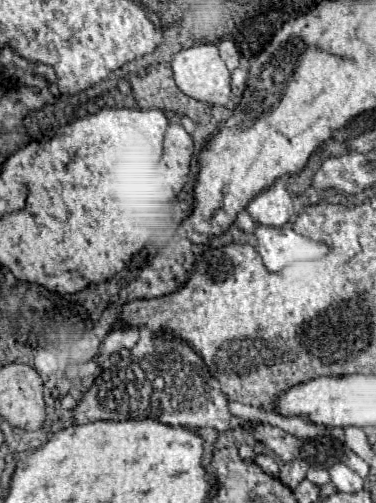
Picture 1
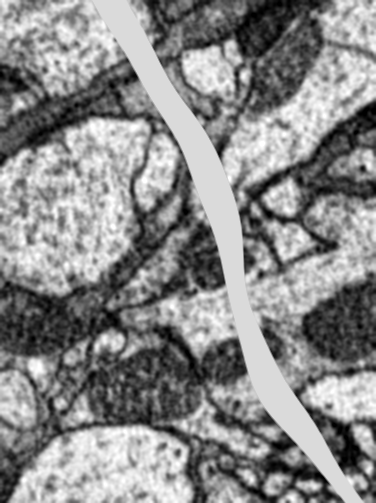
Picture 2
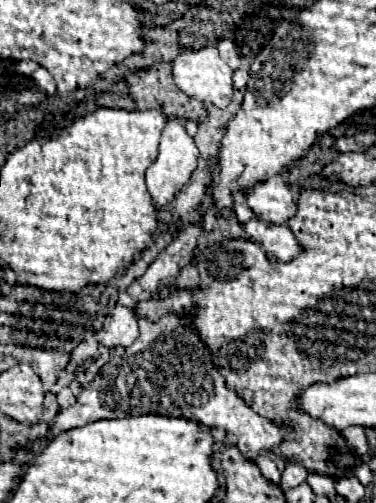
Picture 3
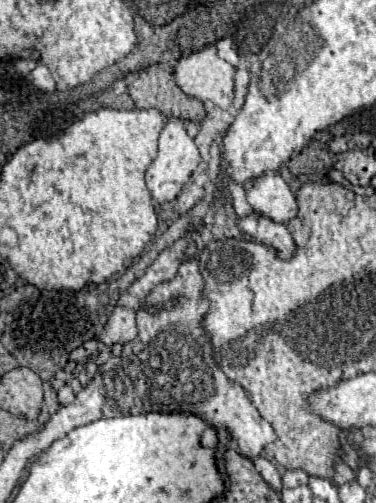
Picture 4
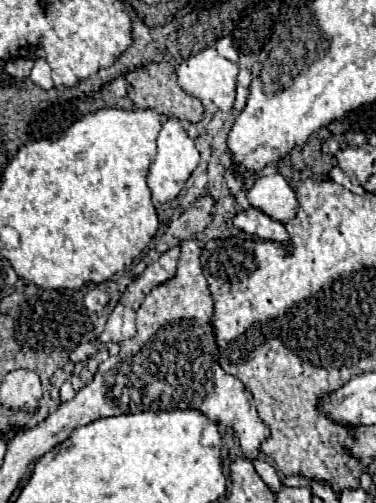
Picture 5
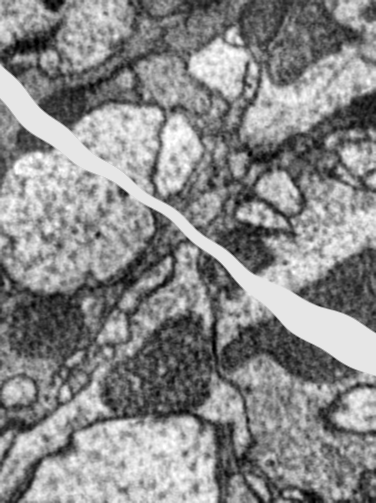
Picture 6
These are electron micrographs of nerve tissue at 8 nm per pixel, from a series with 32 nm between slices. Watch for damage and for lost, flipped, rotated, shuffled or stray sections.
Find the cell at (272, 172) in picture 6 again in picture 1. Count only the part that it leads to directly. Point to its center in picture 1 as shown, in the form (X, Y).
(274, 208)

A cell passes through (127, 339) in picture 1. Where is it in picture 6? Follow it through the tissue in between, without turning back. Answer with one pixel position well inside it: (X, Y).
(116, 330)

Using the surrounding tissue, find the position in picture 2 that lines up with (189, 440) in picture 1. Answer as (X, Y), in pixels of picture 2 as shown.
(175, 448)

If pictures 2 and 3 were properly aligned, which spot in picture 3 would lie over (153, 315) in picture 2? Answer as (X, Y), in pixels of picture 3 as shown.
(166, 308)

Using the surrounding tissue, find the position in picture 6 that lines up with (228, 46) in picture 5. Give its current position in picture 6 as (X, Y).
(237, 35)

